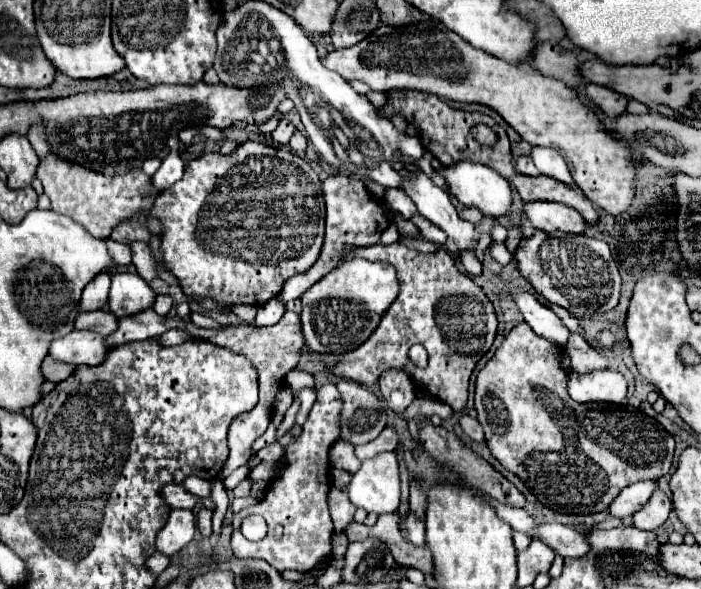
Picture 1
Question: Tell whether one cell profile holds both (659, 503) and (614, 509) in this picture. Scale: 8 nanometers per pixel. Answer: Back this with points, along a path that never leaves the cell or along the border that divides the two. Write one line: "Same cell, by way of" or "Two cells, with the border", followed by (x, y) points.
Two cells, with the border (631, 517), (648, 503), (654, 491), (658, 488)

